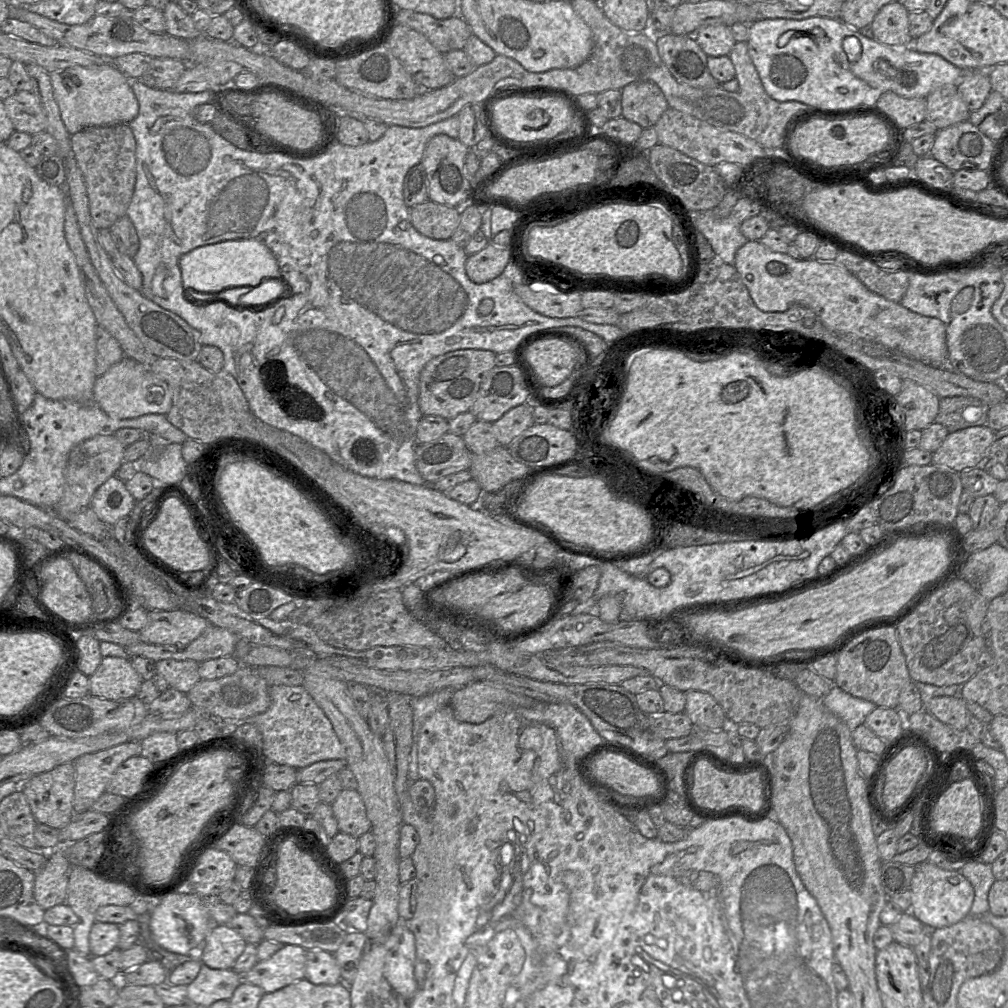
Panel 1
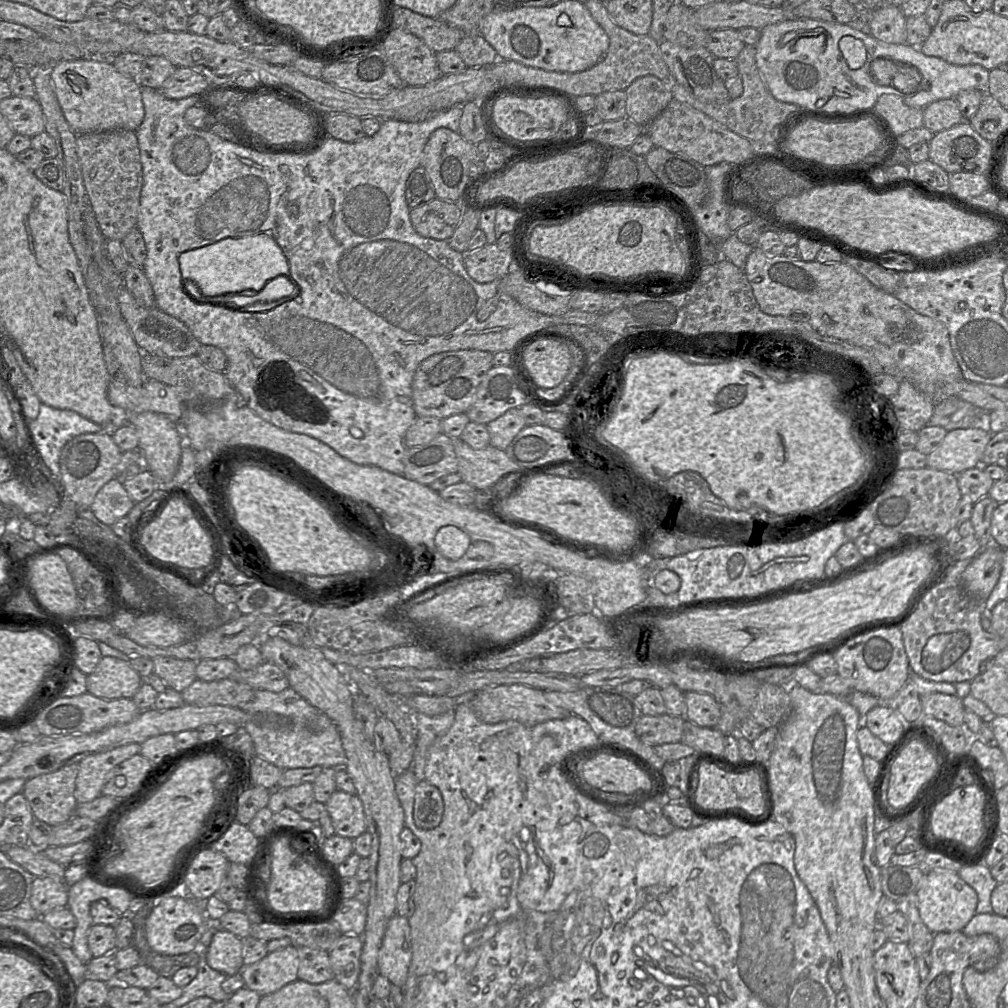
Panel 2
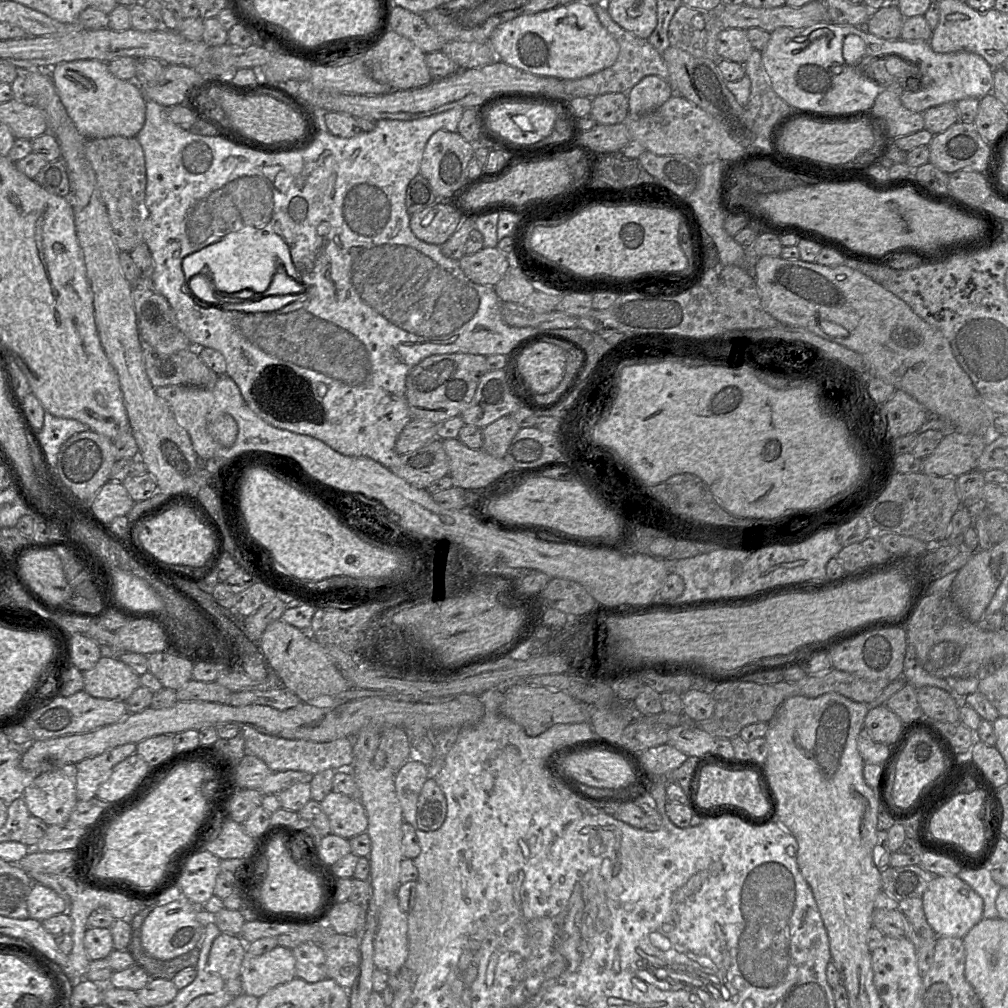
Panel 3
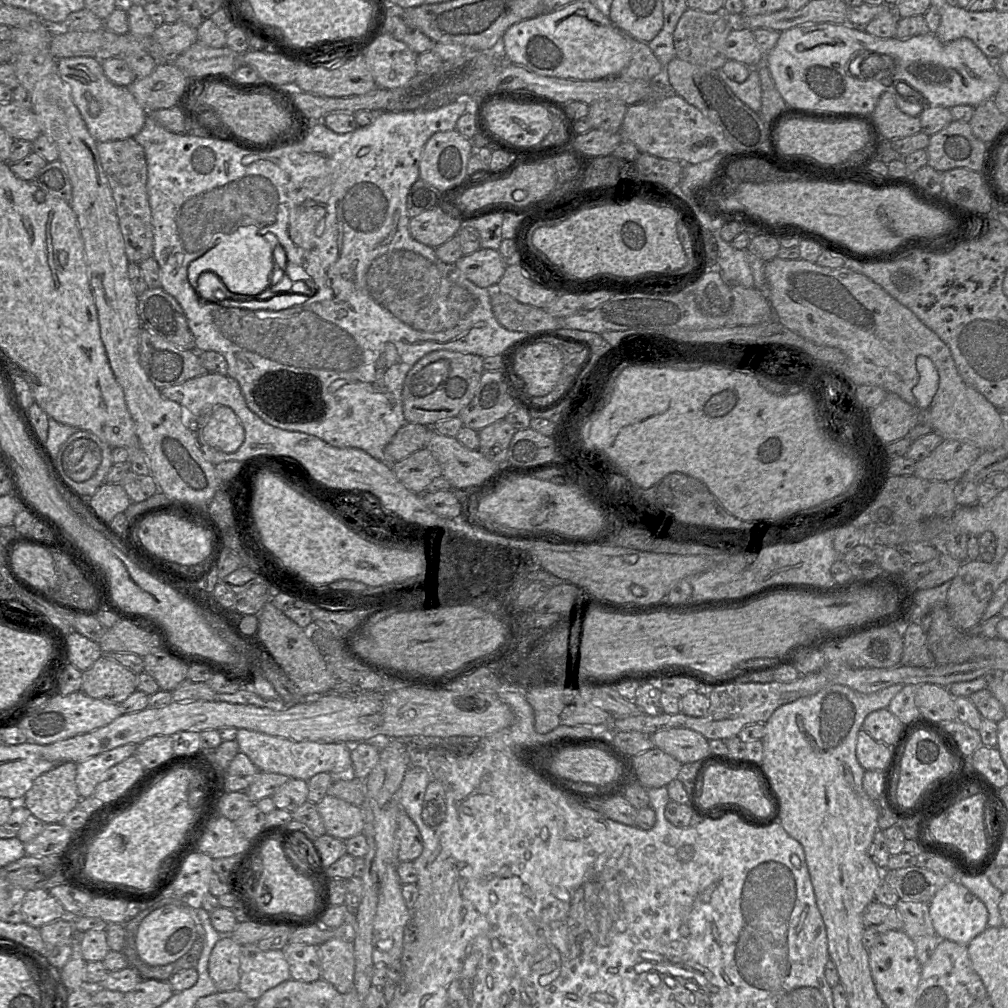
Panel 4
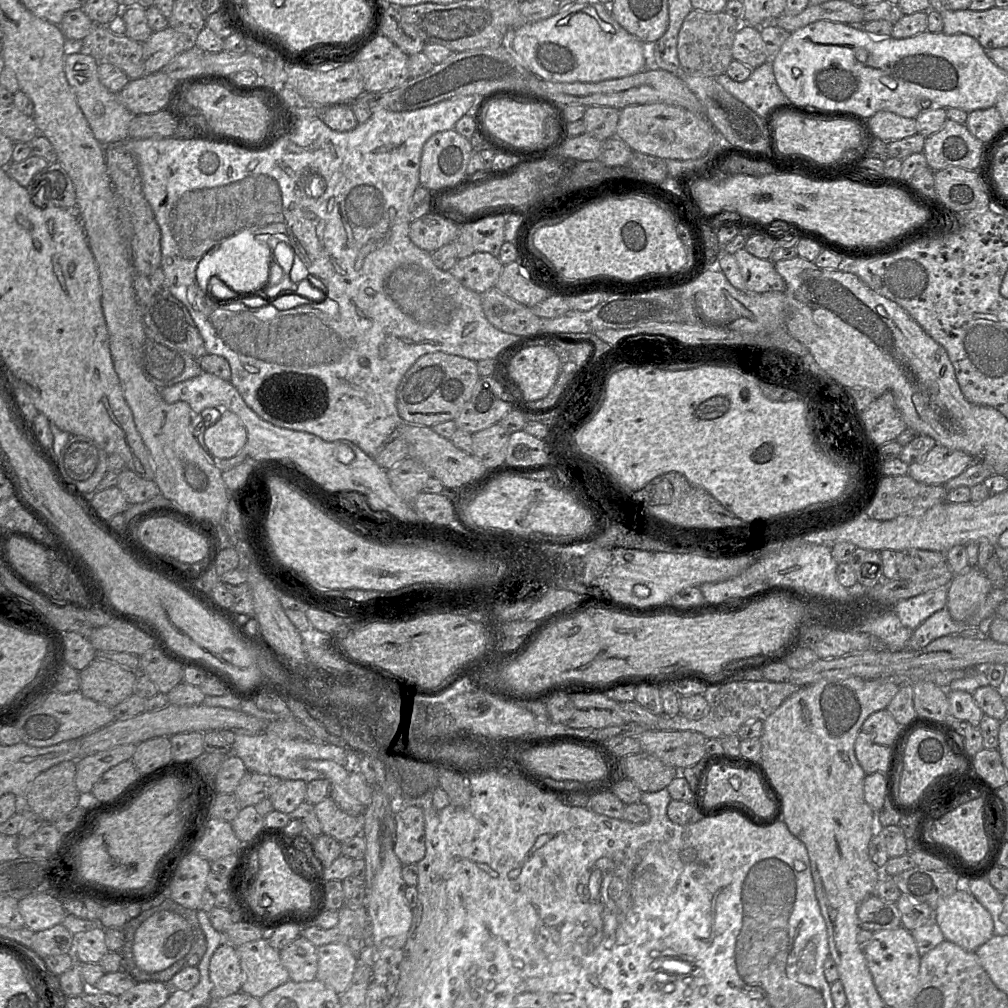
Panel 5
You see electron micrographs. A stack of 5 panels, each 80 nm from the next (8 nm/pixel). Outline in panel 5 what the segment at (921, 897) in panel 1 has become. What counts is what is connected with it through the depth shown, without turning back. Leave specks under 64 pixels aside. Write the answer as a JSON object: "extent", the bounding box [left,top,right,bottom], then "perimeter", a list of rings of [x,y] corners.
{"extent":[934,885,994,952],"perimeter":[[[964,885],[937,903],[934,921],[945,940],[969,952],[975,952],[994,935],[991,914]]]}

